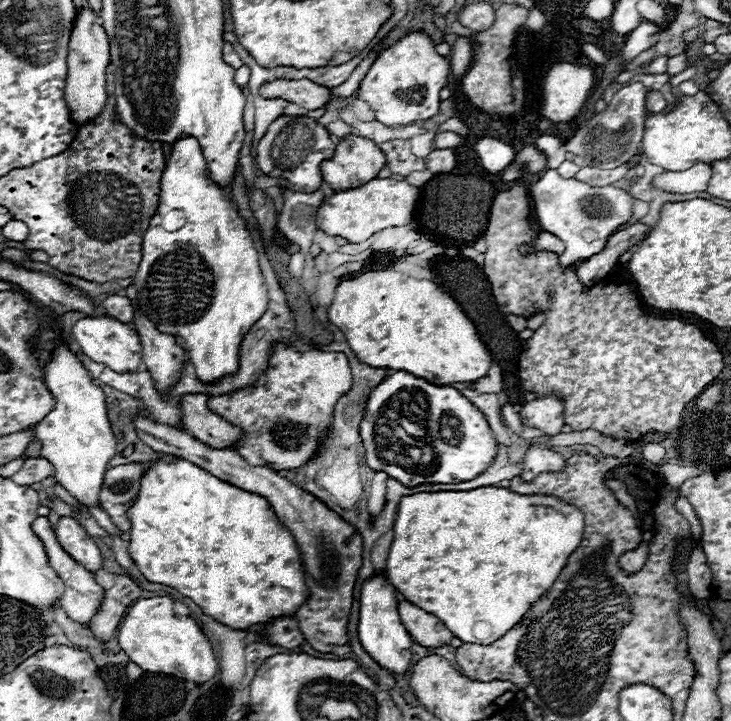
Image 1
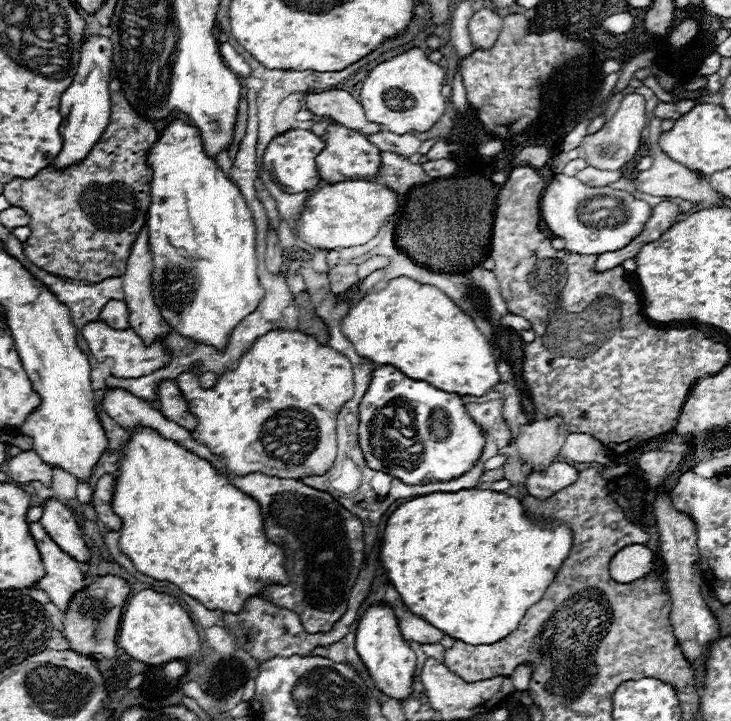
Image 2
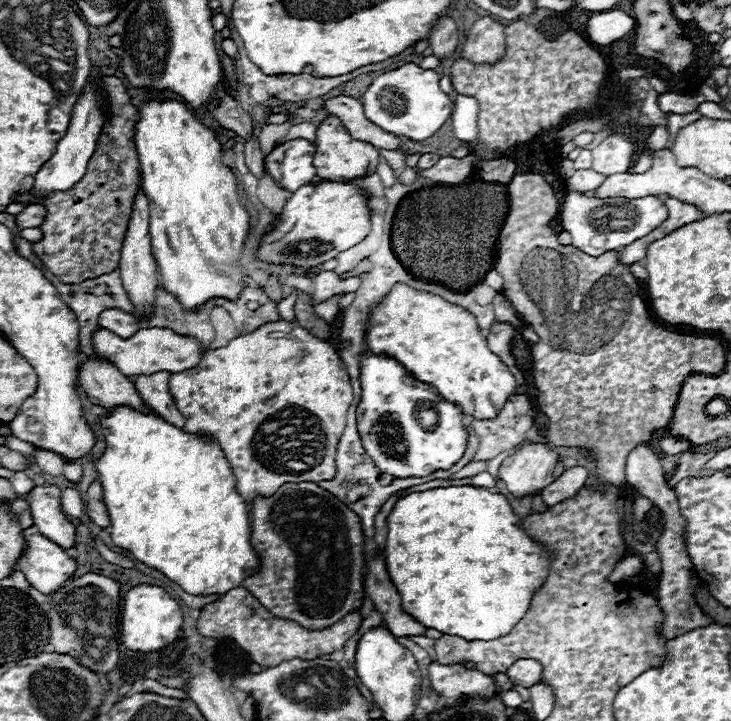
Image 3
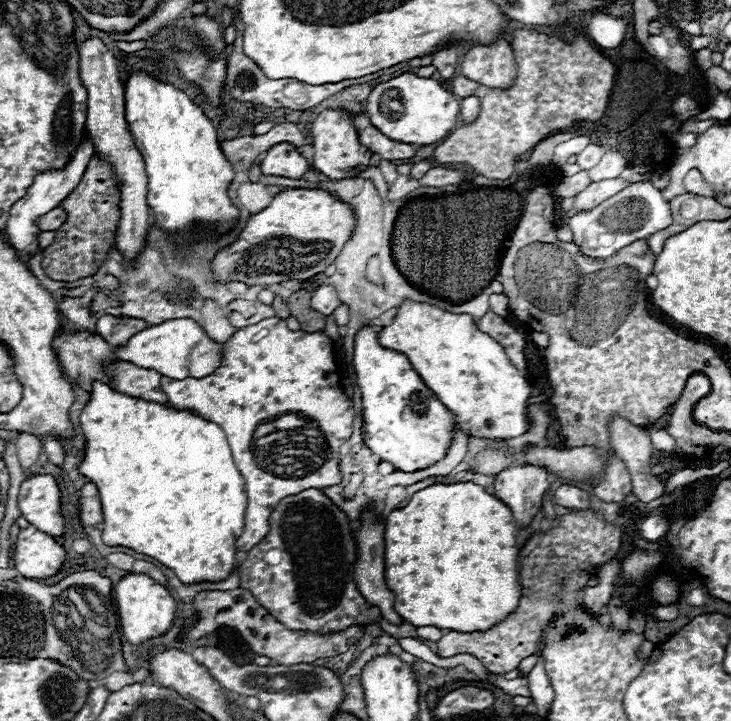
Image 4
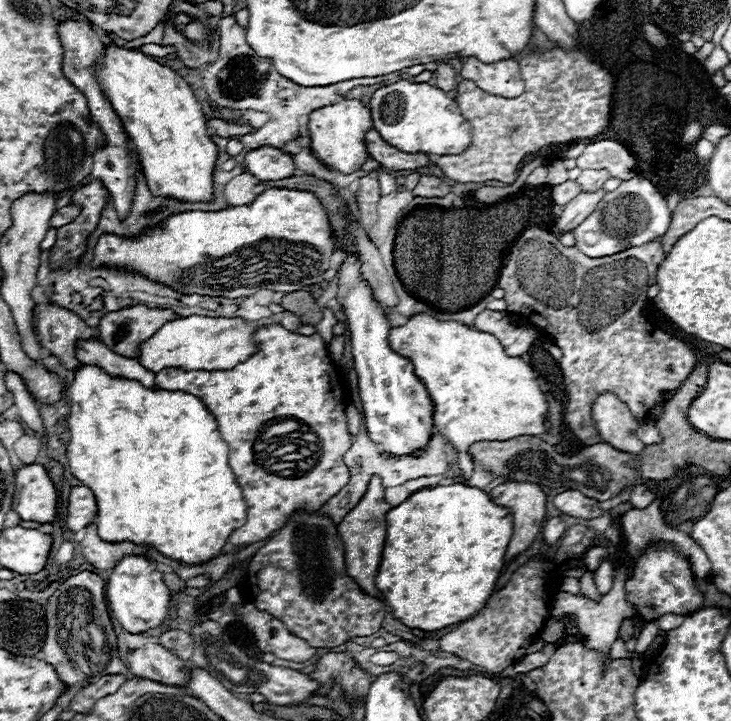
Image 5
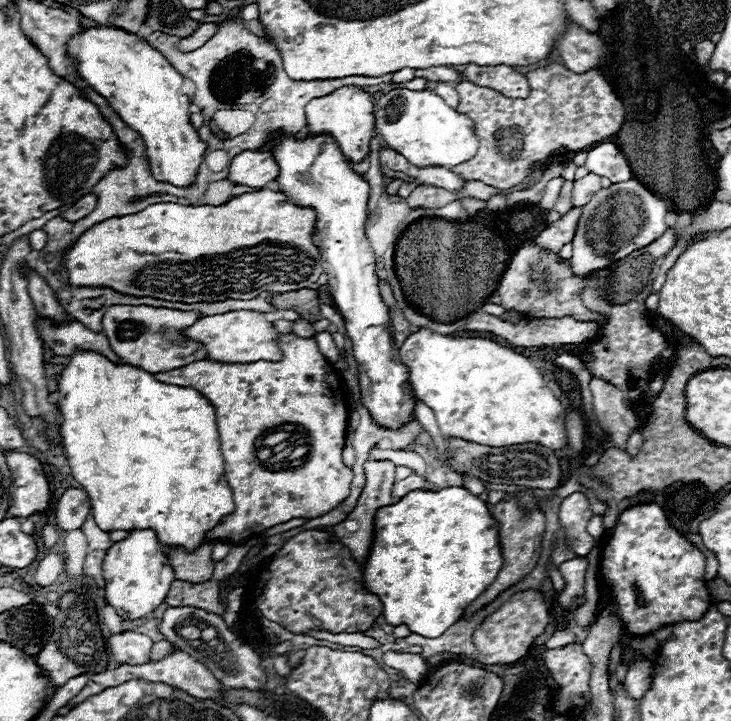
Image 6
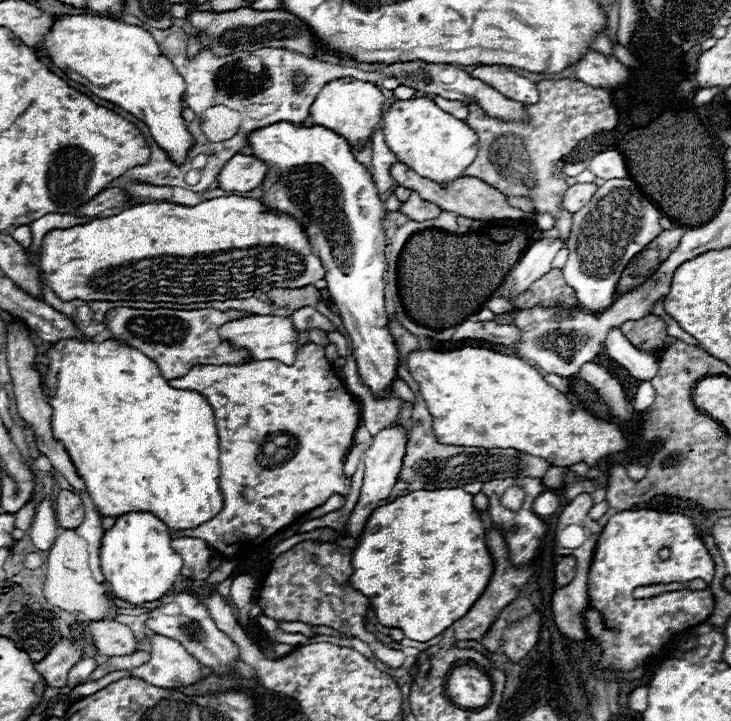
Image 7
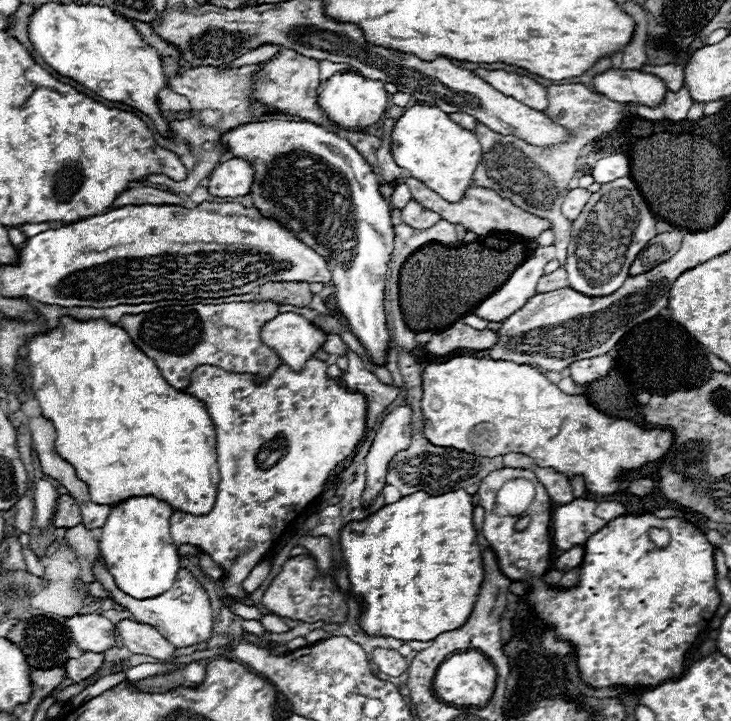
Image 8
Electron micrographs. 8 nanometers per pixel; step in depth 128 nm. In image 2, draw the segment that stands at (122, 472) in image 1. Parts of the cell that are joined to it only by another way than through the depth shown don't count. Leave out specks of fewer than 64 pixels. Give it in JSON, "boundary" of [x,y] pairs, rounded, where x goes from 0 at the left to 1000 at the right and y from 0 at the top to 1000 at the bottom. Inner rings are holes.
{"boundary":[[[142,657],[140,663],[134,663],[134,669],[129,671],[126,702],[129,702],[129,710],[131,710],[134,721],[145,732],[164,735],[167,721],[153,710],[153,671],[156,671],[156,660],[153,657]]]}

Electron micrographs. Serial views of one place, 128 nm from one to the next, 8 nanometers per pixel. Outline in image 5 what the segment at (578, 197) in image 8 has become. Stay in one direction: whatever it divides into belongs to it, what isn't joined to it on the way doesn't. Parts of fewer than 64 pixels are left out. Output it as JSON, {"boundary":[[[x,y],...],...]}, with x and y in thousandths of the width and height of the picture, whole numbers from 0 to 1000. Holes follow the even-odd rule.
{"boundary":[[[799,236],[788,252],[793,255],[796,266],[815,266],[815,264],[824,261],[824,255],[826,255],[832,247],[834,247],[834,244],[832,244],[832,239],[826,239],[826,236]]]}

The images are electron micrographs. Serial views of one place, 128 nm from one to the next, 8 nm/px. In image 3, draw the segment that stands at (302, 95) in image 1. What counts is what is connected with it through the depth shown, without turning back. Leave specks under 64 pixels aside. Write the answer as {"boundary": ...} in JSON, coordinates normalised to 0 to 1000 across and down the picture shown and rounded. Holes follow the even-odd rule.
{"boundary":[[[460,133],[460,136],[446,139],[443,150],[454,161],[462,161],[468,172],[473,175],[473,180],[487,194],[495,194],[495,197],[509,200],[512,205],[528,205],[528,208],[544,208],[550,202],[550,197],[542,189],[525,183],[523,178],[517,178],[498,161],[498,147],[487,136]]]}

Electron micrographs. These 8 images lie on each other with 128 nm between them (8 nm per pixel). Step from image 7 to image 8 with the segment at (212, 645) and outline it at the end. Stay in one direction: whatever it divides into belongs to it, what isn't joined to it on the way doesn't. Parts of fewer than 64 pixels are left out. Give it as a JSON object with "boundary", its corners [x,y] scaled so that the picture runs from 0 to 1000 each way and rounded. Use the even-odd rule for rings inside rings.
{"boundary":[[[131,777],[129,785],[126,785],[126,796],[129,796],[129,804],[131,807],[140,807],[140,813],[150,821],[153,832],[172,843],[183,860],[194,863],[194,865],[205,865],[211,871],[219,874],[219,879],[238,896],[238,899],[257,899],[257,896],[265,896],[265,893],[274,893],[279,888],[285,888],[290,882],[290,843],[287,843],[287,829],[285,829],[285,821],[279,816],[276,807],[271,807],[265,802],[265,796],[254,788],[246,788],[244,796],[241,796],[241,804],[238,804],[238,813],[233,818],[227,818],[224,824],[219,827],[211,827],[211,829],[197,829],[197,832],[183,832],[178,829],[175,824],[170,824],[156,802],[150,799],[150,793],[145,791],[142,779],[140,777]]]}

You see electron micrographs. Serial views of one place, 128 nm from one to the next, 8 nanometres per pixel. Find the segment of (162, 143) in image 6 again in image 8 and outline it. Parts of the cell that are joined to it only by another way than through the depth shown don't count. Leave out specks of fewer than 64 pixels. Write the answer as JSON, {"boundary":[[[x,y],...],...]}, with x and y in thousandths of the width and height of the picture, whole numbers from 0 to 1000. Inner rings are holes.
{"boundary":[[[63,3],[52,8],[44,22],[38,25],[38,53],[47,64],[47,69],[57,78],[63,89],[68,89],[79,103],[93,105],[134,133],[153,139],[153,141],[170,141],[175,147],[183,147],[186,153],[202,158],[211,166],[211,175],[219,186],[230,186],[230,172],[222,166],[216,144],[213,144],[213,130],[219,122],[230,119],[230,111],[222,100],[222,86],[216,72],[202,64],[194,50],[186,44],[178,28],[156,19],[148,8],[134,8],[134,6],[104,6],[104,3]]]}

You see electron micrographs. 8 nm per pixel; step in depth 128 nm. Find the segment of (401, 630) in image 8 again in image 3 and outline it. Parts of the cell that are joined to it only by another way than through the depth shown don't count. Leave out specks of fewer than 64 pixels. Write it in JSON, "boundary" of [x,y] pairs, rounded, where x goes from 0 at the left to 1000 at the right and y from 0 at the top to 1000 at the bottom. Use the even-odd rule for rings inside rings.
{"boundary":[[[654,674],[591,677],[591,680],[583,680],[583,682],[566,682],[566,685],[558,685],[558,688],[547,691],[542,696],[539,707],[531,716],[531,741],[528,741],[528,757],[525,757],[525,777],[528,777],[534,804],[550,827],[550,846],[555,852],[561,852],[569,863],[580,865],[583,871],[596,871],[605,879],[618,879],[618,882],[629,882],[629,885],[637,885],[637,888],[673,888],[673,885],[695,879],[703,871],[703,865],[720,852],[722,838],[728,832],[728,824],[744,807],[744,802],[750,796],[750,782],[752,782],[750,766],[741,757],[736,757],[733,752],[725,749],[725,743],[717,735],[714,721],[700,710],[698,696],[692,693],[692,688],[676,685],[676,682],[670,682],[665,677],[654,677]]]}

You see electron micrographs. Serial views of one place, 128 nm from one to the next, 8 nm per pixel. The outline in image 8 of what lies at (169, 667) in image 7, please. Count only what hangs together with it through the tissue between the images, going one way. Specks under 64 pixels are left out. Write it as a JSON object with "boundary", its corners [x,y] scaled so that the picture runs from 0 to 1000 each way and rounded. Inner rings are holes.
{"boundary":[[[164,860],[159,865],[159,877],[164,879],[170,896],[175,896],[178,904],[197,907],[197,910],[211,910],[219,915],[233,913],[241,899],[208,868],[181,863],[181,860]]]}

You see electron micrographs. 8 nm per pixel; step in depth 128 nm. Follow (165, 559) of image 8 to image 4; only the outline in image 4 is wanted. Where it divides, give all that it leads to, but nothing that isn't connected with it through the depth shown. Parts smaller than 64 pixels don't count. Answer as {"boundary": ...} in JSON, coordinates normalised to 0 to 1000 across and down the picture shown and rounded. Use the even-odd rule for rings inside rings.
{"boundary":[[[186,793],[172,796],[153,816],[153,827],[159,832],[167,879],[172,882],[172,888],[178,893],[192,893],[202,885],[219,882],[235,868],[238,849],[241,849],[241,835],[233,827],[233,821],[224,813],[219,813],[216,807],[211,807],[202,796],[186,796]]]}

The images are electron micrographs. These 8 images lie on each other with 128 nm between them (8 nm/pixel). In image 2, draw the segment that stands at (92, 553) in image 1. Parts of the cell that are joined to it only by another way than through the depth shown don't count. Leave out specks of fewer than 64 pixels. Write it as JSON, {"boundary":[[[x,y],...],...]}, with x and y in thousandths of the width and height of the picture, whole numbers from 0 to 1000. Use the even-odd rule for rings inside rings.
{"boundary":[[[68,691],[57,702],[57,707],[60,707],[60,713],[55,718],[55,727],[63,735],[63,741],[101,777],[120,779],[123,763],[112,746],[112,738],[109,738],[109,730],[107,730],[101,713],[85,696],[79,696],[74,691]]]}

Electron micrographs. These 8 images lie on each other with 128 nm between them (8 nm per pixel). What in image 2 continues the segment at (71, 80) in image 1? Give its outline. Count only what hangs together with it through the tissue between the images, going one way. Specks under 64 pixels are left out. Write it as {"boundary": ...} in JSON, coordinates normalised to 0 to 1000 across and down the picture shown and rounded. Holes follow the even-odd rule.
{"boundary":[[[142,50],[118,53],[118,58],[112,61],[109,89],[107,89],[101,114],[85,130],[85,139],[82,139],[82,155],[85,155],[82,189],[88,200],[85,200],[82,214],[71,225],[74,236],[88,236],[93,230],[109,227],[120,216],[120,211],[129,205],[129,200],[137,194],[140,183],[148,175],[148,164],[150,164],[148,114],[150,114],[150,92],[153,92],[153,68],[153,58]]]}

